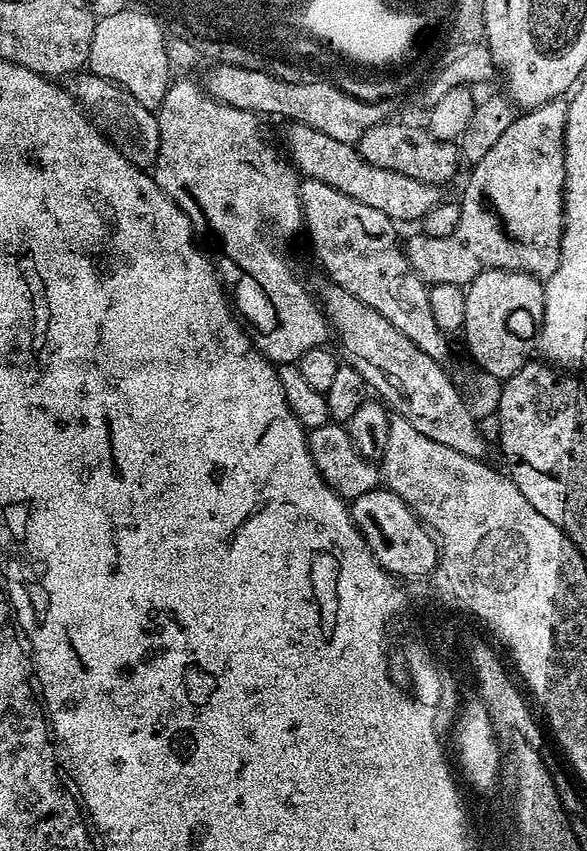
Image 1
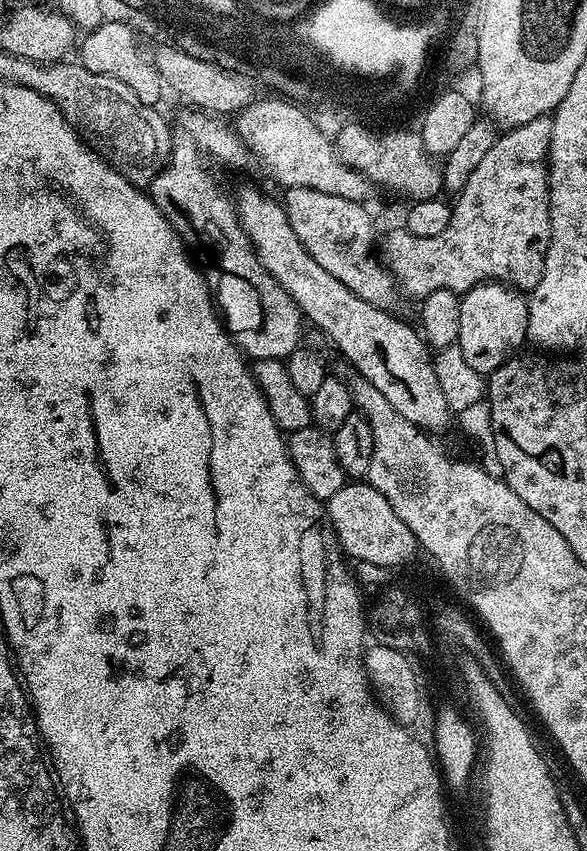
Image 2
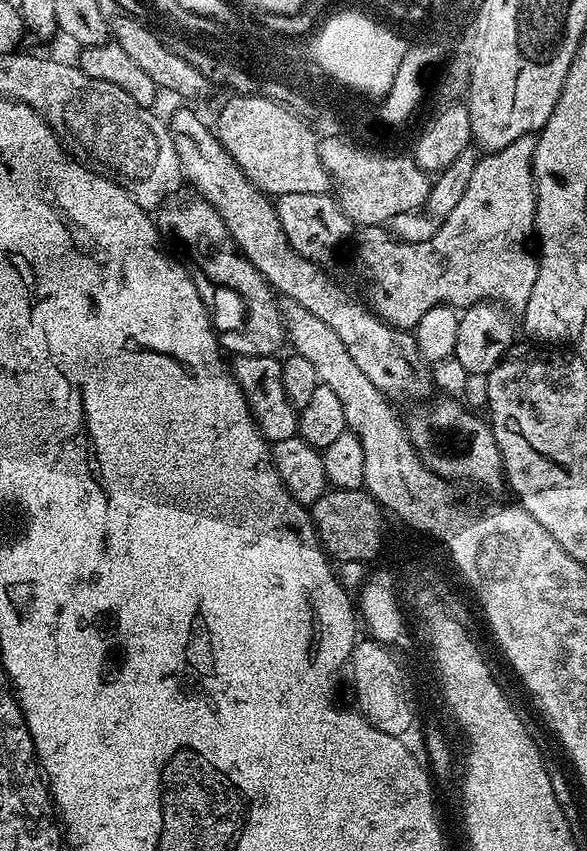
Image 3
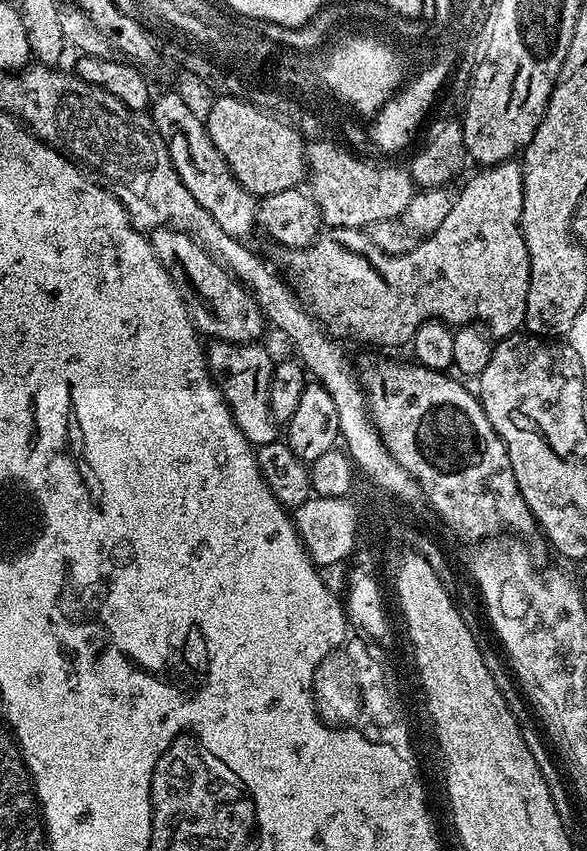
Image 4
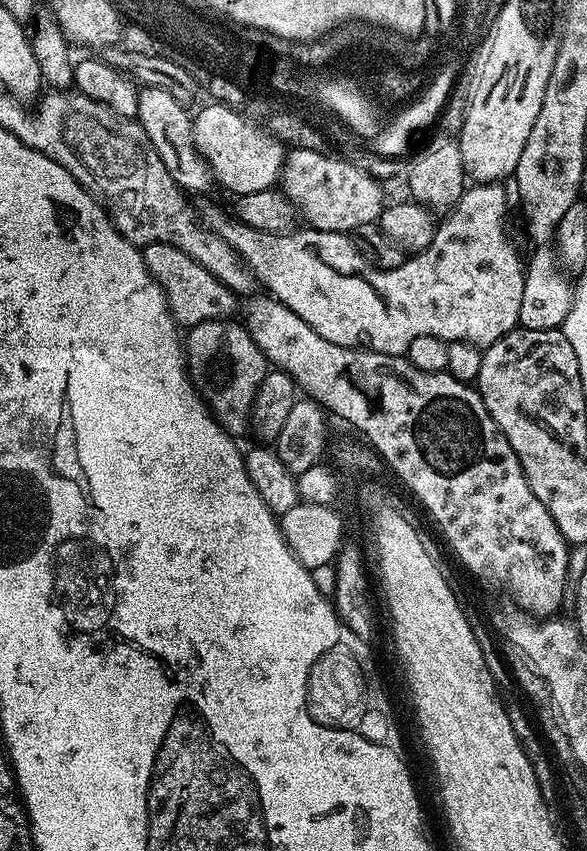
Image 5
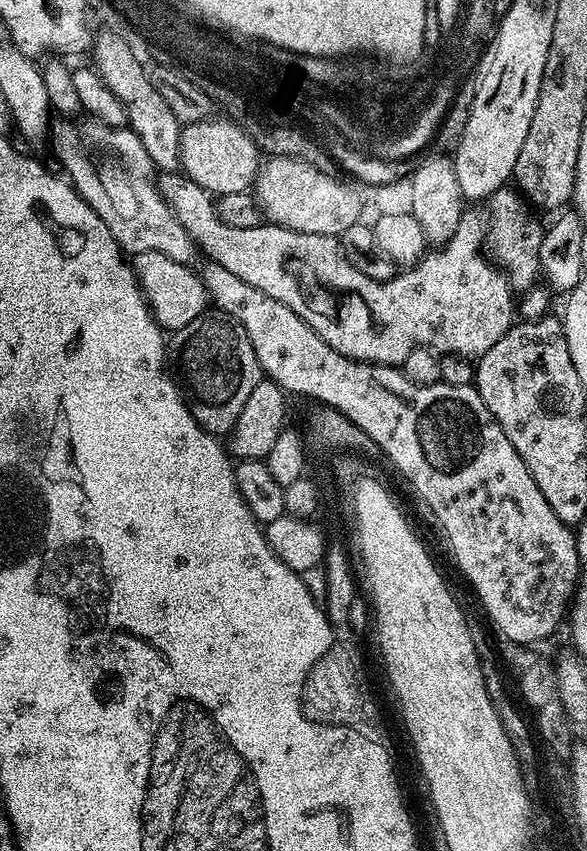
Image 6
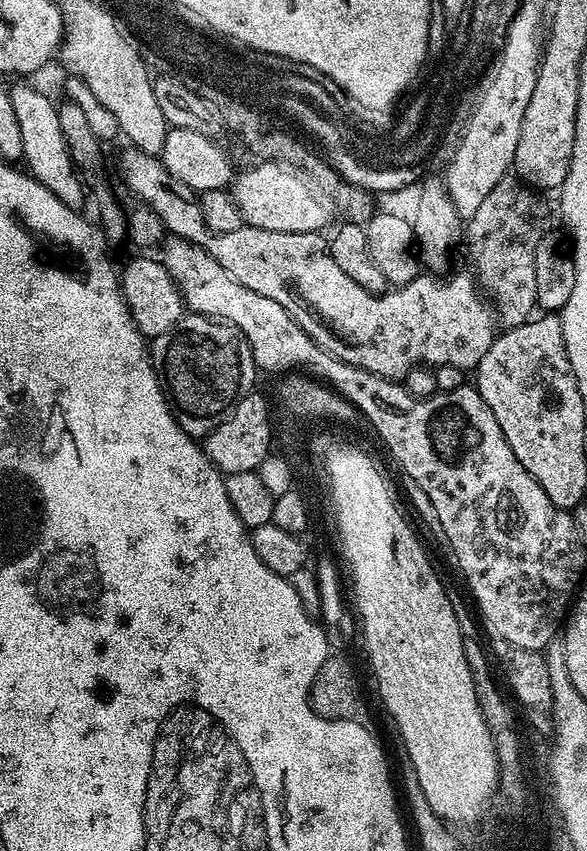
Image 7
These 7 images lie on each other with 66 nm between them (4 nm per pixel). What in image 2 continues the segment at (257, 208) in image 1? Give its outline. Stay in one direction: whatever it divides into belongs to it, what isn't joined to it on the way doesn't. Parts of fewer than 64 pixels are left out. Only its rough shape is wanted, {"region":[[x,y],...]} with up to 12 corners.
{"region":[[171,121],[150,195],[202,271],[233,344],[284,360],[306,321],[212,173],[246,167],[235,127]]}

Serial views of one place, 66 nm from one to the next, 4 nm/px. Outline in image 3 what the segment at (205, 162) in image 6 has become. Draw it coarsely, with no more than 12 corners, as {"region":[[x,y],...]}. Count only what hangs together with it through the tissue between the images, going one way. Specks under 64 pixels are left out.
{"region":[[229,95],[214,131],[269,197],[325,194],[313,125]]}

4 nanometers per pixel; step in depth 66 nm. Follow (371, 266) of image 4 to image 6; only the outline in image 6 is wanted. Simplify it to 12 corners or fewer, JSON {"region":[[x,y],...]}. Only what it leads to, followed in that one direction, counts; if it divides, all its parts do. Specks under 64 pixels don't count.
{"region":[[160,172],[203,255],[338,354],[479,358],[513,326],[485,217],[390,279],[335,236],[222,222]]}

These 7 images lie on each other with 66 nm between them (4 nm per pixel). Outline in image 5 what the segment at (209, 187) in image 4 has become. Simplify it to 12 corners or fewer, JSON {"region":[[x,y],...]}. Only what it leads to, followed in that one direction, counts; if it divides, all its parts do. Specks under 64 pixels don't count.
{"region":[[159,86],[140,88],[136,119],[185,193],[214,177],[193,117]]}

